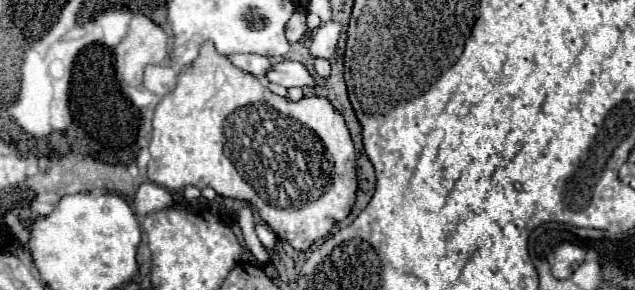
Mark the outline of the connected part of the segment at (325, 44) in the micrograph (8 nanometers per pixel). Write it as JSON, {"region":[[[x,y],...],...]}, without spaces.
{"region":[[[324,22],[320,28],[314,30],[312,42],[310,42],[310,54],[312,58],[324,58],[330,60],[340,36],[340,24],[338,22]]]}

